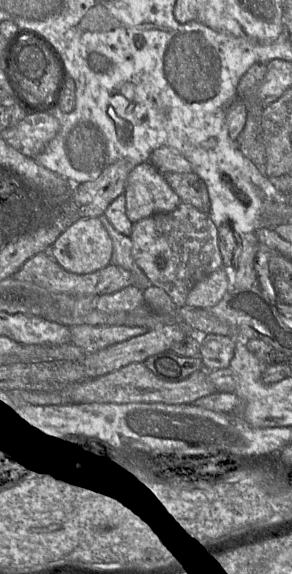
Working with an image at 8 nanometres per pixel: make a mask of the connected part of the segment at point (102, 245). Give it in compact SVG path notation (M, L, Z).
M86 217L73 222L50 247L52 258L66 271L88 274L111 264L113 243L99 217Z

